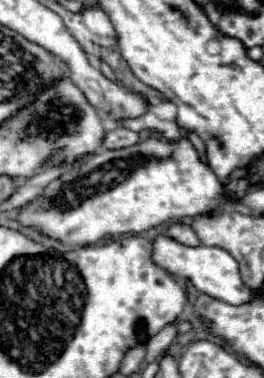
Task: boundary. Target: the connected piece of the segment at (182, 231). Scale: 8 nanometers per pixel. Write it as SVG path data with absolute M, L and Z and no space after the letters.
M173 224L173 226L169 226L167 236L177 240L177 242L181 242L181 244L185 244L185 246L201 246L199 236L187 224Z

